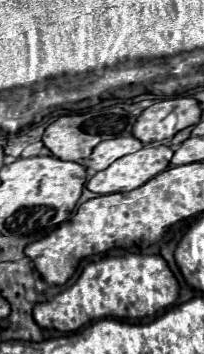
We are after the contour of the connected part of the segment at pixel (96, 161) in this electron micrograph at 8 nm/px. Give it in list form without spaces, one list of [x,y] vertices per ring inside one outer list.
[[[128,135],[128,137],[114,137],[114,139],[108,139],[108,141],[102,141],[94,147],[92,155],[84,161],[86,167],[92,167],[94,171],[102,171],[106,167],[110,167],[110,163],[114,163],[116,159],[128,155],[128,153],[134,153],[138,149],[142,149],[144,145]]]

